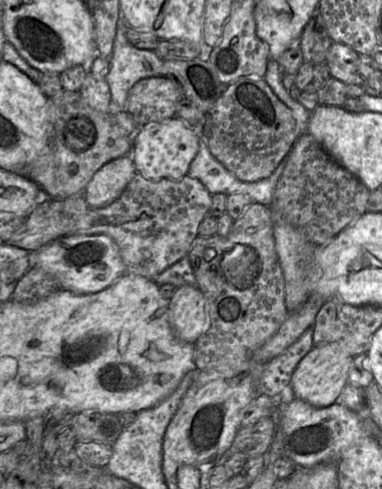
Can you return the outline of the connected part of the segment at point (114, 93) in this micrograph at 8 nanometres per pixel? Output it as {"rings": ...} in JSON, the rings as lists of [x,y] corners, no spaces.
{"rings":[[[120,17],[112,46],[110,70],[106,77],[111,103],[120,109],[124,109],[130,89],[139,80],[167,76],[164,61],[155,51],[138,49],[129,43],[127,27]]]}

